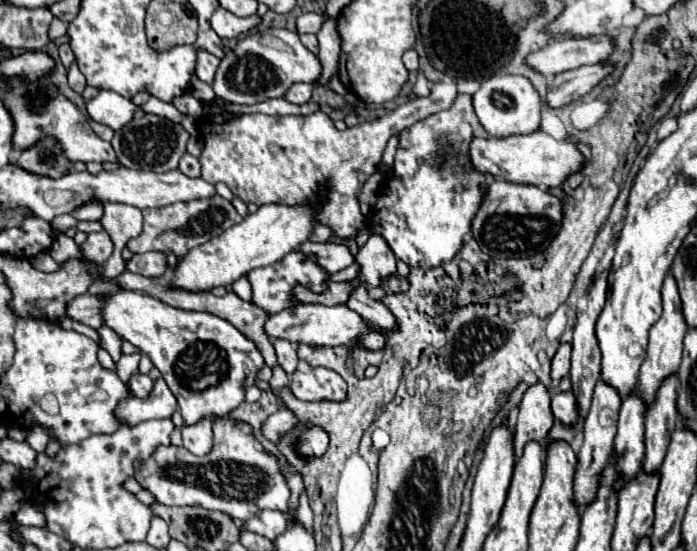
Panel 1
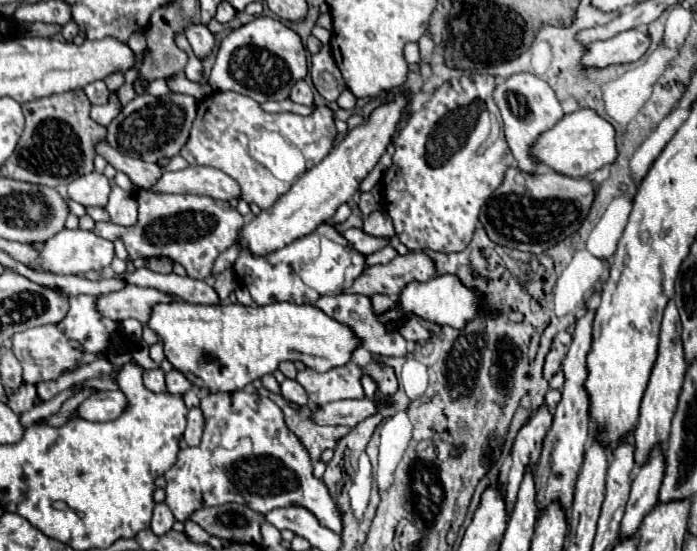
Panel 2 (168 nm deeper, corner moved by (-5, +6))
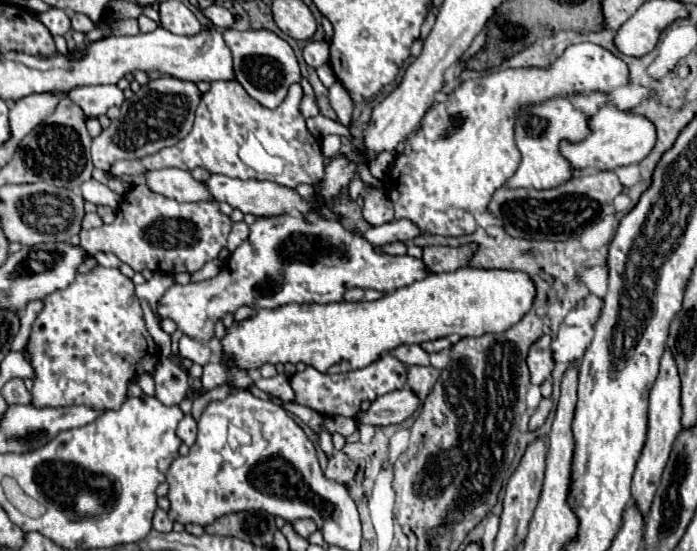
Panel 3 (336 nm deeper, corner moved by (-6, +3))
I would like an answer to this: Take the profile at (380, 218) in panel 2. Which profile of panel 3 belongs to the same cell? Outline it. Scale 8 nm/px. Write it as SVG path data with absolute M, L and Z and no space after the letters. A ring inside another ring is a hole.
M366 187L362 213L364 213L364 219L372 227L380 227L380 225L390 223L394 219L392 201L388 199L388 195L382 189L372 189L372 187Z

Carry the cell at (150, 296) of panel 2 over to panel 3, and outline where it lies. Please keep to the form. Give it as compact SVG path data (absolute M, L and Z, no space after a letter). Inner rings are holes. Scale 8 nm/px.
M292 215L258 217L250 225L250 237L228 261L230 269L226 263L212 279L188 285L174 283L156 303L158 315L174 319L178 329L192 339L210 341L216 319L222 319L228 311L236 311L240 305L250 305L256 311L288 303L336 303L352 287L392 293L428 275L420 259L378 253L368 241L346 231L338 221L324 217L314 217L312 221ZM324 235L332 239L324 243Z

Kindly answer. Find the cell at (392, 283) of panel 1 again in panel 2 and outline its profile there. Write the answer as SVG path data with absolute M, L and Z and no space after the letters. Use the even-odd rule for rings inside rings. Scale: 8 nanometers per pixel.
M407 252L405 256L397 256L389 264L369 266L345 292L365 294L365 296L375 296L375 294L393 296L399 294L399 290L405 284L413 280L425 282L431 280L433 276L435 276L435 262L429 258L429 254Z

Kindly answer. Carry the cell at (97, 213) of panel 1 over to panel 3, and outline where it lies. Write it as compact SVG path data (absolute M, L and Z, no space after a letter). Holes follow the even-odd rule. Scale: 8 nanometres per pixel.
M96 179L86 181L86 183L80 187L80 191L82 191L82 197L84 197L86 201L94 203L94 205L108 205L108 207L112 207L112 209L118 209L118 205L120 205L120 201L122 201L122 195L120 195L120 193L114 193L108 185L98 183Z

